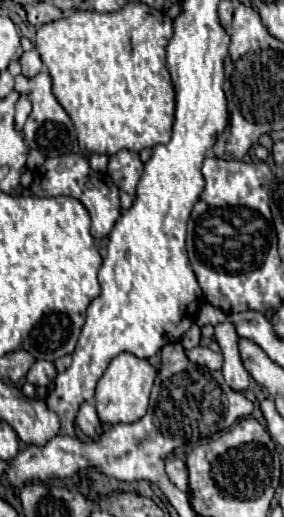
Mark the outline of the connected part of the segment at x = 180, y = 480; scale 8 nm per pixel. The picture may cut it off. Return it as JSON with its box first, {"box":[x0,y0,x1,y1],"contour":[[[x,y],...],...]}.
{"box":[166,457,188,493],"contour":[[[172,457],[172,459],[166,459],[166,473],[170,477],[170,481],[184,493],[188,493],[188,475],[186,475],[186,465],[184,461]]]}

